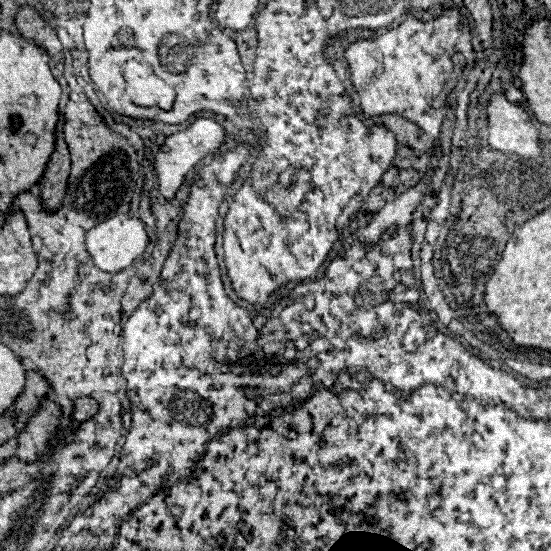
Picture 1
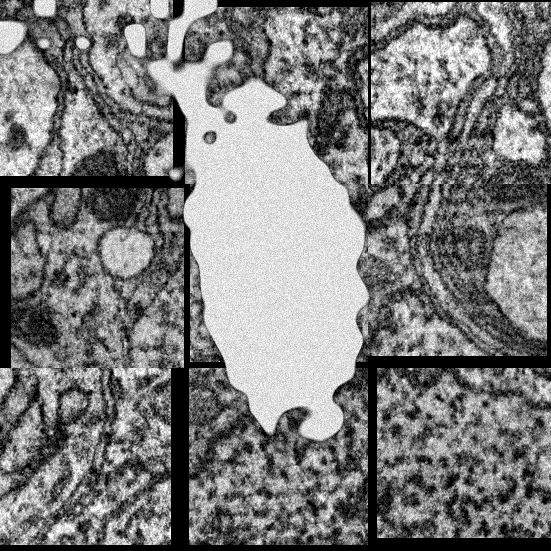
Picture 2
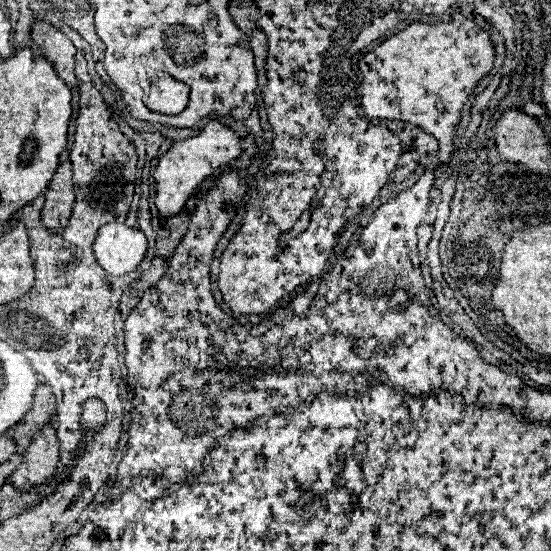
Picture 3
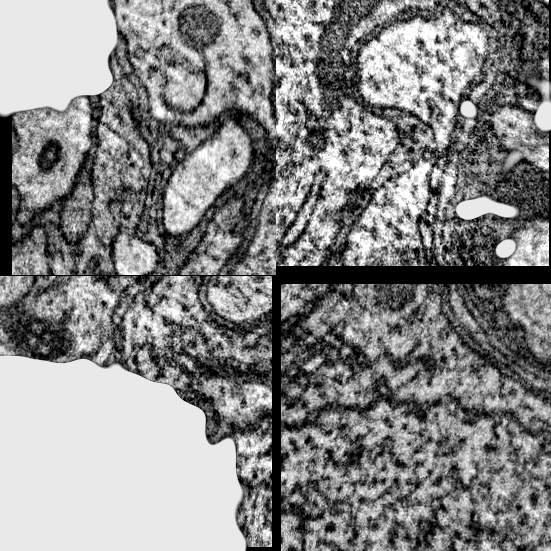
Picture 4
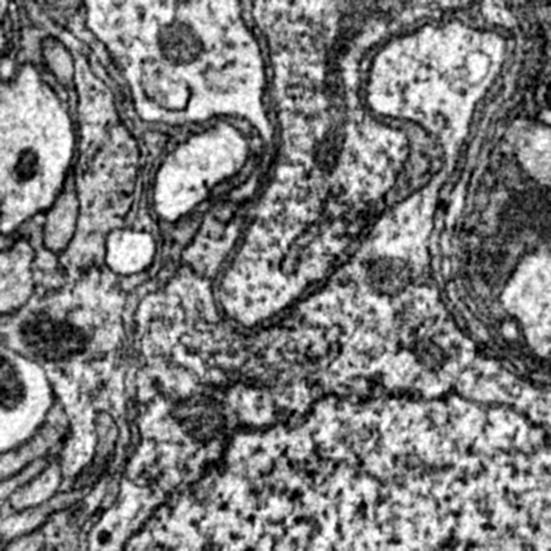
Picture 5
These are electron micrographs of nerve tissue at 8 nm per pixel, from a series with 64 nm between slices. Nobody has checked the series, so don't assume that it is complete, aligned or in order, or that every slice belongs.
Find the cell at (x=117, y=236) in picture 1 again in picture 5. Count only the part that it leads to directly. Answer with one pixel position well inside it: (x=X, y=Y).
(x=129, y=251)

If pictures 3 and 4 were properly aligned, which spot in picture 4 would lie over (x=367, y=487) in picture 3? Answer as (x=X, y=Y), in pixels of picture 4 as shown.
(x=359, y=492)

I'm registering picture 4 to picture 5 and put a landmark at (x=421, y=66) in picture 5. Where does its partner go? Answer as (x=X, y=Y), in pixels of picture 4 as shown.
(x=413, y=59)

